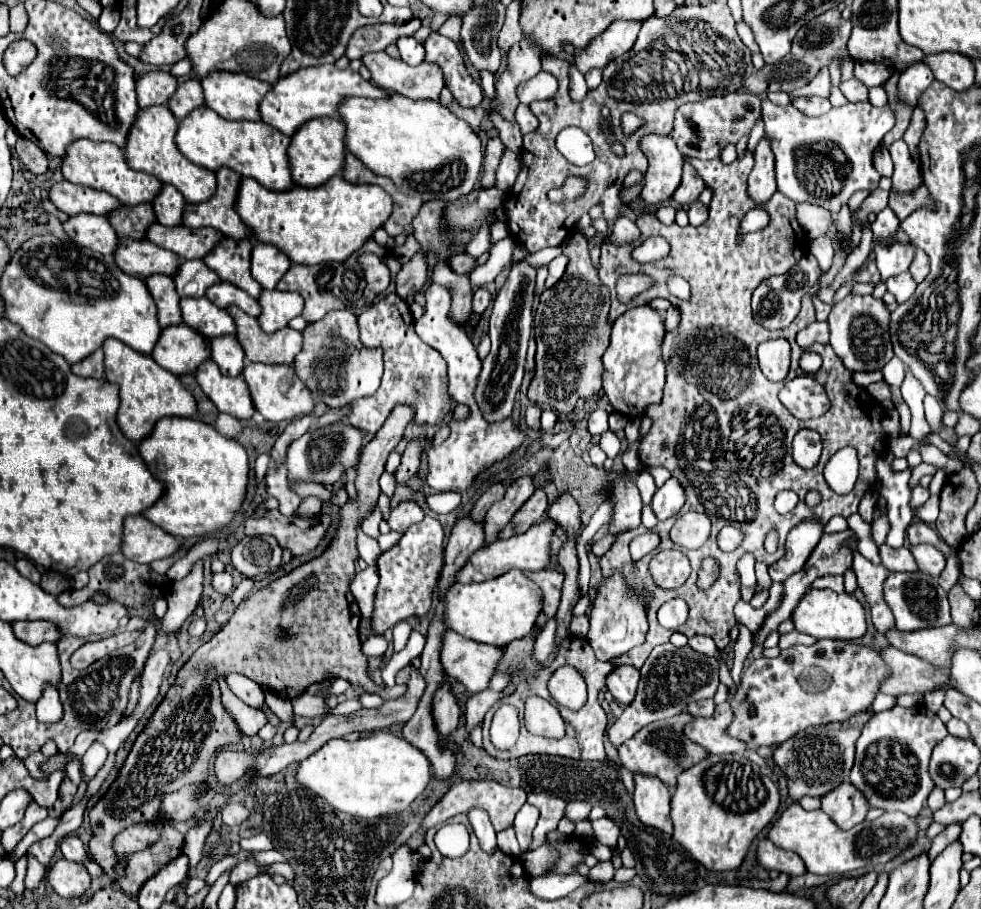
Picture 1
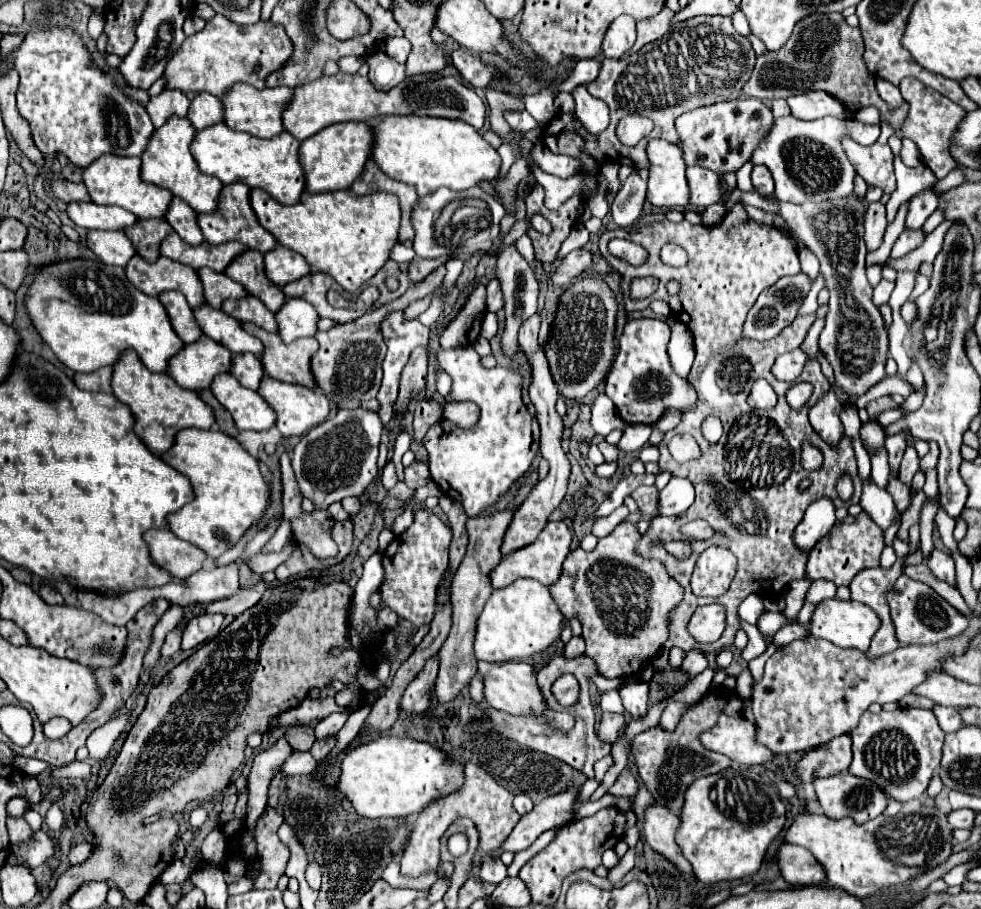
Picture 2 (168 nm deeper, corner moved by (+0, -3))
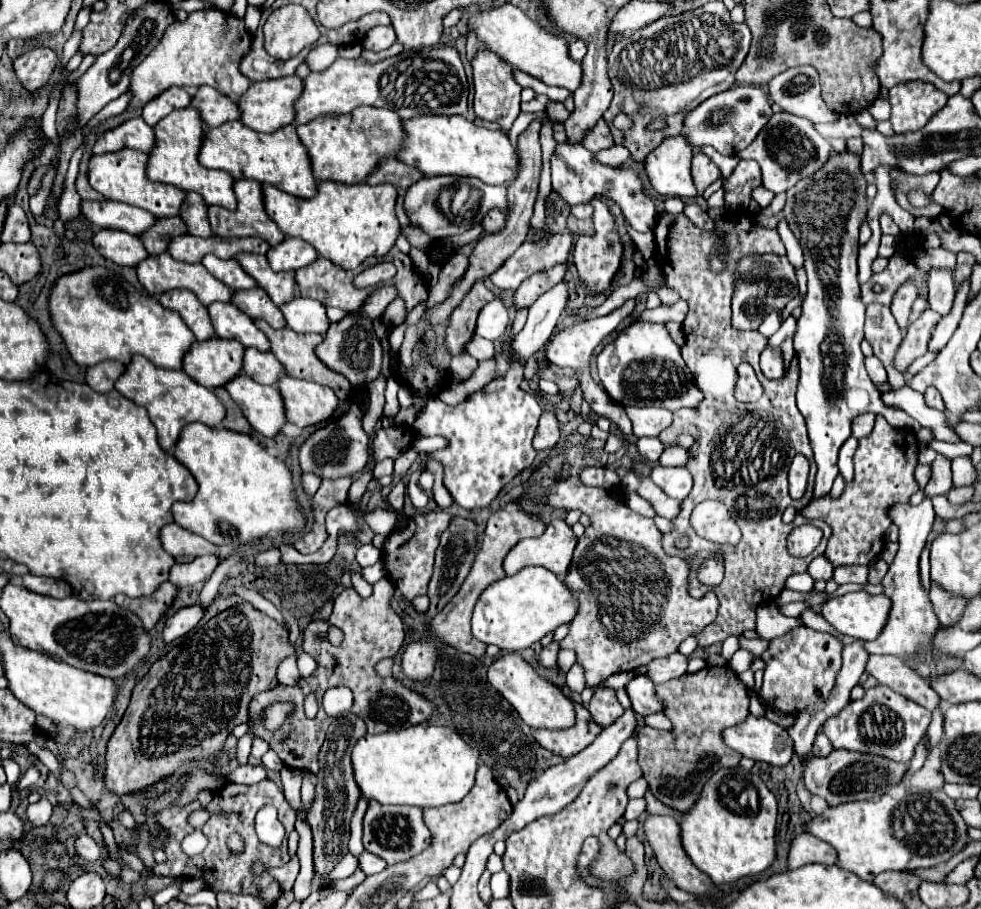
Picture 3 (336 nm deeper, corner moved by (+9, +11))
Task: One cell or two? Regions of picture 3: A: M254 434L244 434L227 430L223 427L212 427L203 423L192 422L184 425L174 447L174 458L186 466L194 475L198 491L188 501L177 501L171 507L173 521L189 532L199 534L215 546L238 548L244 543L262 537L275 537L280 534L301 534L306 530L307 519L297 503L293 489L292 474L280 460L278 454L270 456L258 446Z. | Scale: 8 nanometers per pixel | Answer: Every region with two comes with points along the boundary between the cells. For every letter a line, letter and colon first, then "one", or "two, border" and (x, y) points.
A: one

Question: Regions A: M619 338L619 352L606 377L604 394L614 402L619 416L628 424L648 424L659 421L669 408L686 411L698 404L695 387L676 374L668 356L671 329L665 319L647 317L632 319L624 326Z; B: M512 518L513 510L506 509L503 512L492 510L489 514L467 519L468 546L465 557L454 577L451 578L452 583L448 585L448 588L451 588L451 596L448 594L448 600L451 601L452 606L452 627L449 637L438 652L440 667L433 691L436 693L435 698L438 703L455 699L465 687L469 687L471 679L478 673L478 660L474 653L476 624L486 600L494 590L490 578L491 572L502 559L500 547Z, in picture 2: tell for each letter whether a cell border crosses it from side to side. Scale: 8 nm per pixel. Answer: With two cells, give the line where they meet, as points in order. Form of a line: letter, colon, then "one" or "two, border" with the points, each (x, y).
A: one
B: one

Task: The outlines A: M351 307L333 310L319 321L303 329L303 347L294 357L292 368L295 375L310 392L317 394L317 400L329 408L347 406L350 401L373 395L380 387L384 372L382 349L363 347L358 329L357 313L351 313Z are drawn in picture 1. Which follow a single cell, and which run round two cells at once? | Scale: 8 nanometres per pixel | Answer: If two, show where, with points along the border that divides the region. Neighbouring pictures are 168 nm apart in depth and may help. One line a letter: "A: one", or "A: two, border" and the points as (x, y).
A: one

